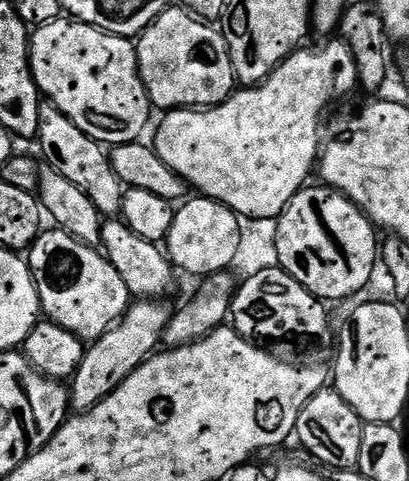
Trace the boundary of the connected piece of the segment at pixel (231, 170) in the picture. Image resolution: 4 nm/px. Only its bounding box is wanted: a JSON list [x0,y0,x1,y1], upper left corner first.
[155,39,357,223]

